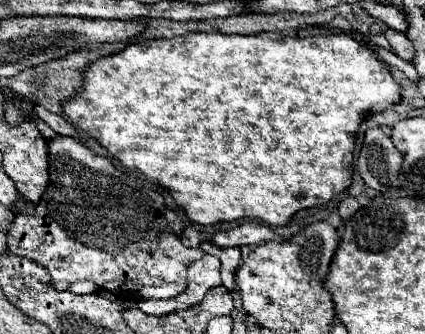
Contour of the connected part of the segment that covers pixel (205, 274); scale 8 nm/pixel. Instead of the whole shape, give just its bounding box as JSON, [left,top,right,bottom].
[137,254,221,316]

